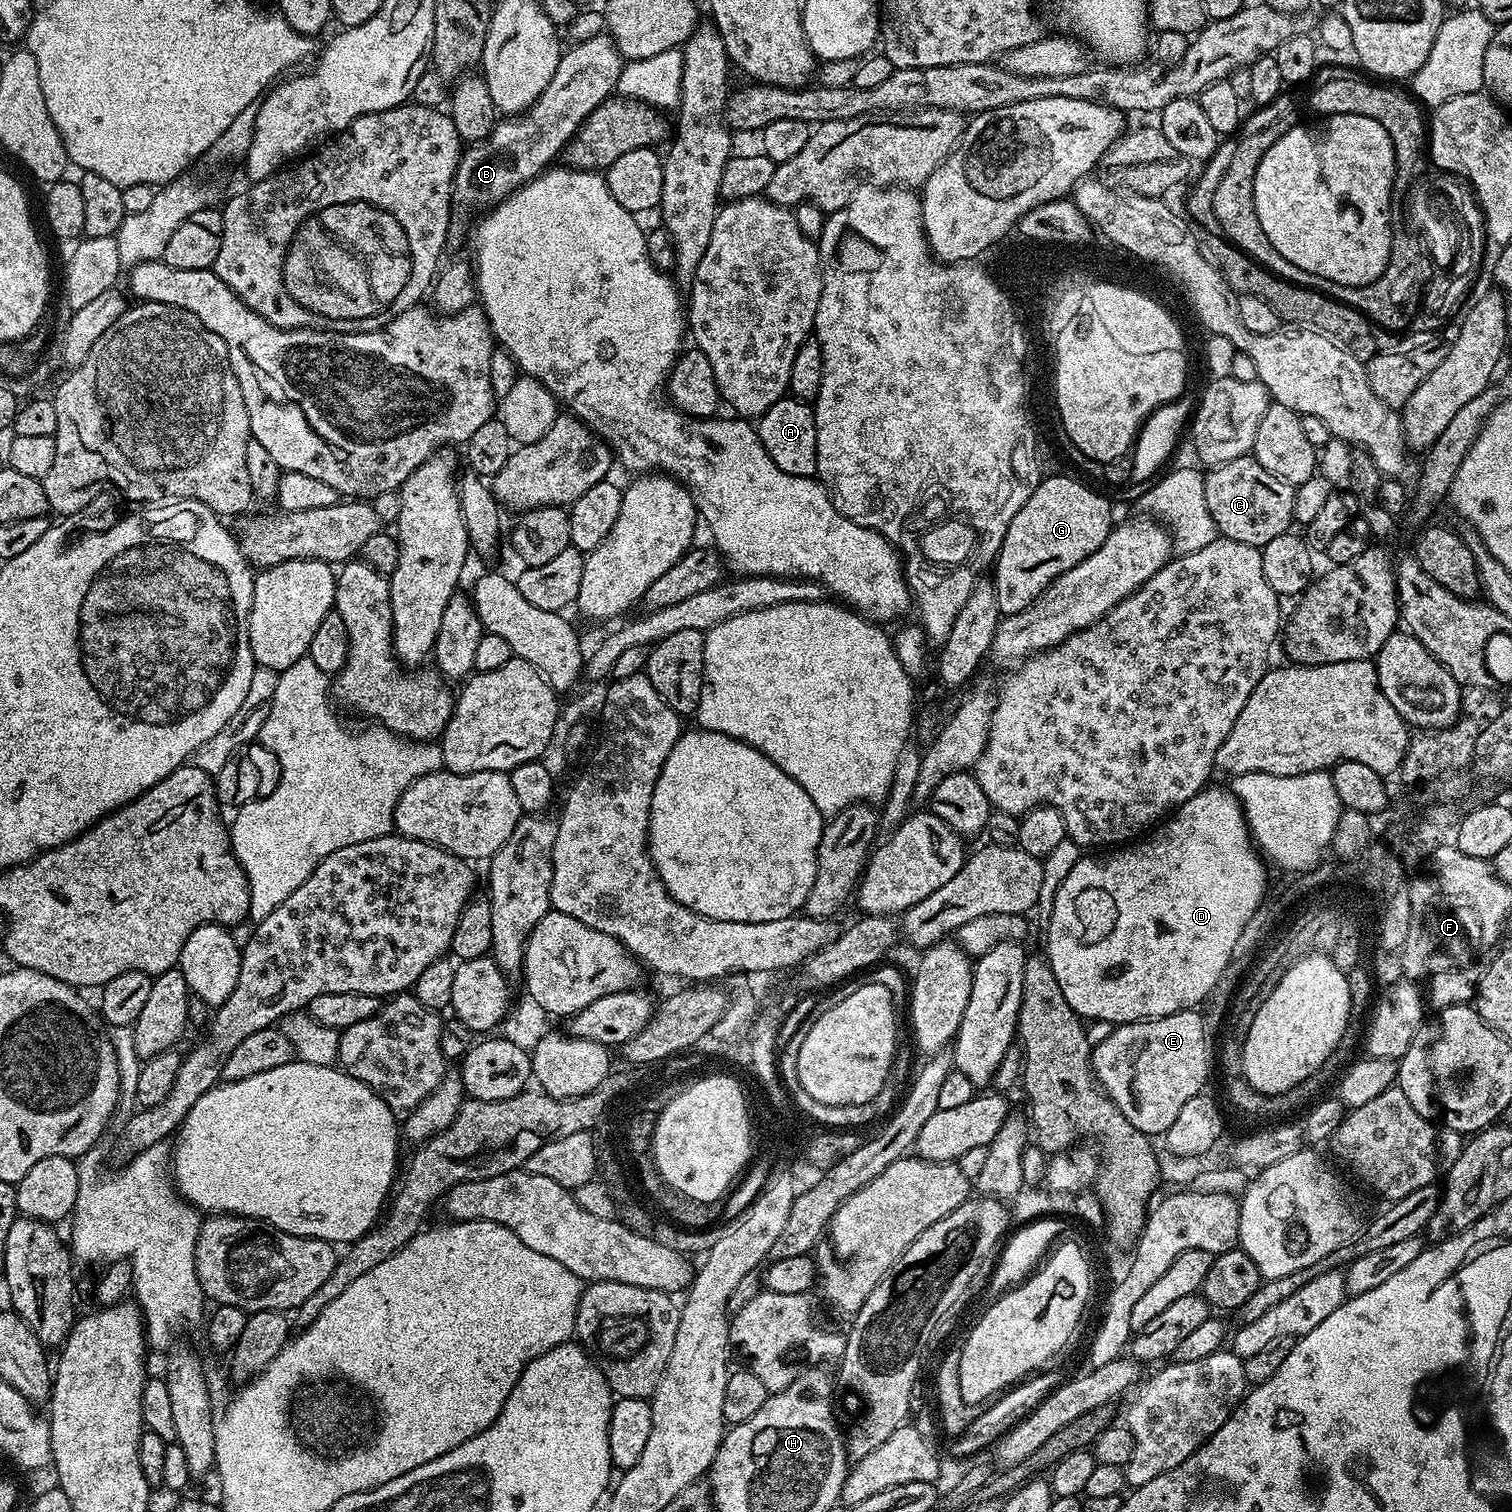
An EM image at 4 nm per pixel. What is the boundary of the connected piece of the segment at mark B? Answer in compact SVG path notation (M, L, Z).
M601 34L586 41L578 41L569 48L569 52L568 49L561 51L558 70L554 70L554 78L550 78L546 90L542 90L540 97L528 107L527 112L512 114L501 119L494 126L494 130L490 130L490 134L485 140L480 140L477 144L463 149L460 165L456 167L456 178L452 189L453 201L459 207L461 204L464 208L485 207L484 209L487 209L489 206L499 204L522 185L529 184L534 177L539 176L555 161L552 160L555 156L557 159L563 153L569 140L572 139L572 135L580 128L581 122L599 104L603 104L617 91L626 61L620 56L615 42L608 34Z

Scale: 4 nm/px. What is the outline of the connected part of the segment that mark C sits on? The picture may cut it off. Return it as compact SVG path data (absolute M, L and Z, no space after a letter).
M1251 455L1215 465L1205 475L1204 485L1210 516L1214 518L1216 531L1223 539L1262 549L1266 542L1293 527L1295 487L1282 482L1282 478L1274 478L1270 470L1262 470L1260 463Z

